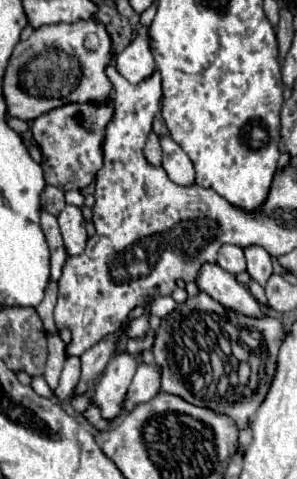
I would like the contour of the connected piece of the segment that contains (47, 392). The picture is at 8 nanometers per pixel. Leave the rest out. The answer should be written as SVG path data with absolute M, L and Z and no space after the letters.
M34 376L34 378L32 378L32 388L34 388L36 394L40 394L40 396L44 396L44 398L52 398L52 390L48 388L44 376Z

